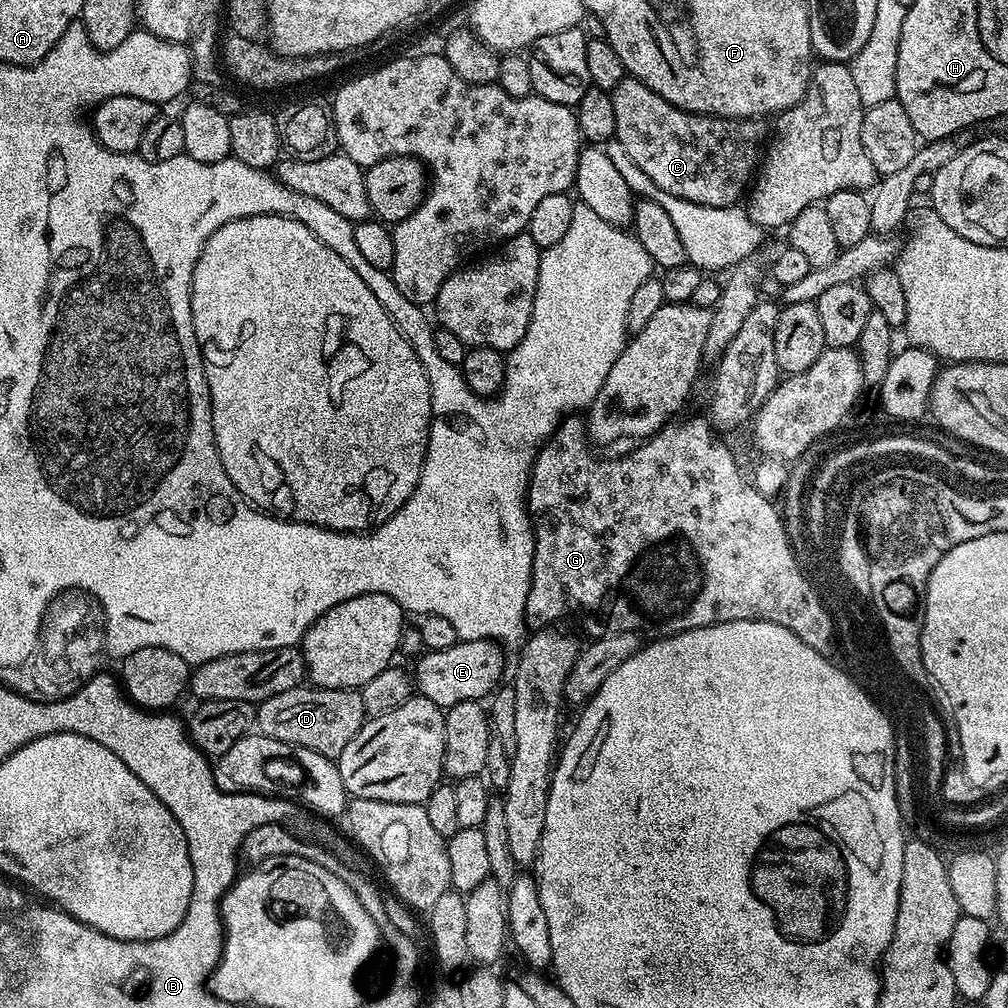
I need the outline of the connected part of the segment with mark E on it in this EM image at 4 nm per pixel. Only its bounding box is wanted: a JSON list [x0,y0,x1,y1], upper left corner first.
[415,640,505,710]

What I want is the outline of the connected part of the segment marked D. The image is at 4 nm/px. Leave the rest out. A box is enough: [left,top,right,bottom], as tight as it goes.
[255,686,365,760]

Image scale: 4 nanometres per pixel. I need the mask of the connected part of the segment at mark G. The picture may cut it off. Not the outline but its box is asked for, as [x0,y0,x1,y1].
[525,414,834,653]

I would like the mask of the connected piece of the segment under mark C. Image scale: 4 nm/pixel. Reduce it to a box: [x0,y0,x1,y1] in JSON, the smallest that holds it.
[610,78,766,208]

